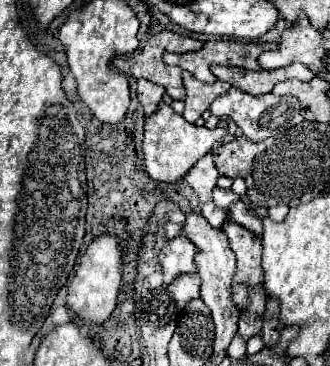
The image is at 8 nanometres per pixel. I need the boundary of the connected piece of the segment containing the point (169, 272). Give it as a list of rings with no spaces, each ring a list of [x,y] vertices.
[[[178,235],[166,243],[164,249],[160,249],[160,267],[164,273],[164,283],[172,283],[176,277],[184,273],[194,273],[194,257],[198,255],[198,249],[194,249],[194,243],[188,241],[188,237]]]

